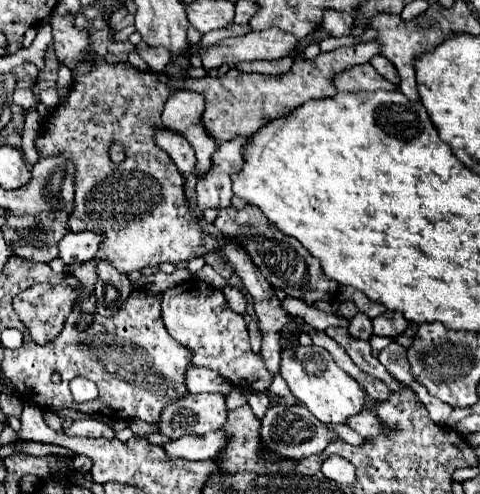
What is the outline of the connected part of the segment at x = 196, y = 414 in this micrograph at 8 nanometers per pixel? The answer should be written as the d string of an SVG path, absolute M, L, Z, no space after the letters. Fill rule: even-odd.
M202 393L188 395L166 409L162 409L158 419L158 433L178 439L184 433L204 435L210 431L218 431L226 421L226 403L218 393Z

